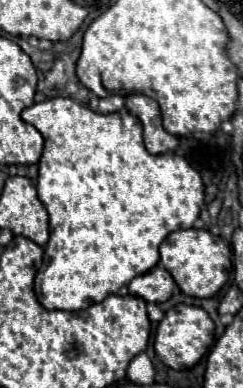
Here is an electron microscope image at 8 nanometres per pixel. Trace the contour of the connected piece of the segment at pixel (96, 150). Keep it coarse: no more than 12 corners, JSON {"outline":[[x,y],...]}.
{"outline":[[126,109],[22,111],[44,137],[46,309],[100,303],[200,215]]}

